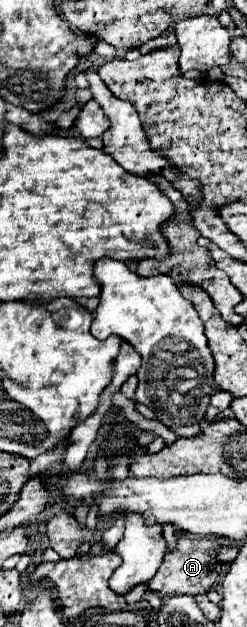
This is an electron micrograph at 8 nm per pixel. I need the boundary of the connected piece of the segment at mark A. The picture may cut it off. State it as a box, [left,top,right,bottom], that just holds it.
[149,535,225,597]

